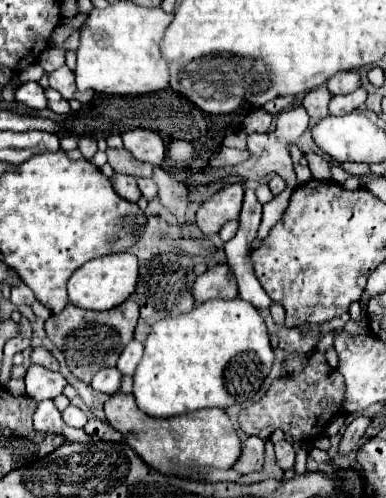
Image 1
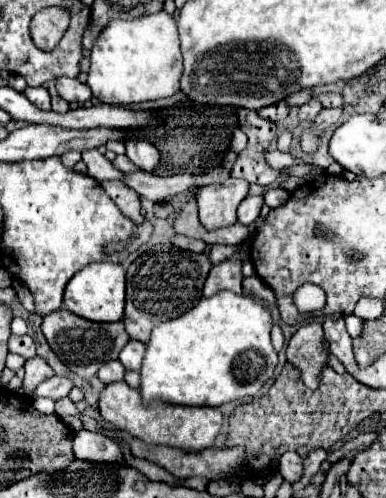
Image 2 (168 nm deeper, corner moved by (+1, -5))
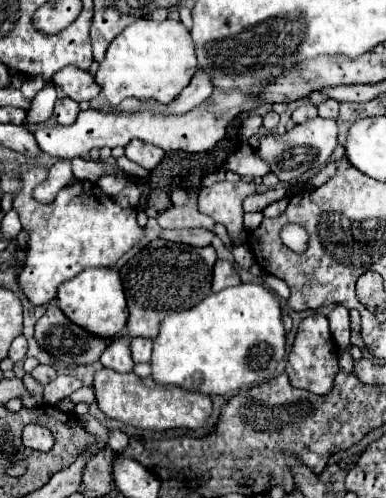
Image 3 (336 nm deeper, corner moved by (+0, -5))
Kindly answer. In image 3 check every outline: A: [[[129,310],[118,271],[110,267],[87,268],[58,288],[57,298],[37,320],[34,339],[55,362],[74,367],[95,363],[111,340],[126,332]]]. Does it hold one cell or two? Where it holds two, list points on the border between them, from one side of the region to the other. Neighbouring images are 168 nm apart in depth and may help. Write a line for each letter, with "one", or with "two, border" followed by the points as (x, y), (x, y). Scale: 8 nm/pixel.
A: two, border (56, 301), (58, 308), (75, 324), (96, 336), (110, 340)

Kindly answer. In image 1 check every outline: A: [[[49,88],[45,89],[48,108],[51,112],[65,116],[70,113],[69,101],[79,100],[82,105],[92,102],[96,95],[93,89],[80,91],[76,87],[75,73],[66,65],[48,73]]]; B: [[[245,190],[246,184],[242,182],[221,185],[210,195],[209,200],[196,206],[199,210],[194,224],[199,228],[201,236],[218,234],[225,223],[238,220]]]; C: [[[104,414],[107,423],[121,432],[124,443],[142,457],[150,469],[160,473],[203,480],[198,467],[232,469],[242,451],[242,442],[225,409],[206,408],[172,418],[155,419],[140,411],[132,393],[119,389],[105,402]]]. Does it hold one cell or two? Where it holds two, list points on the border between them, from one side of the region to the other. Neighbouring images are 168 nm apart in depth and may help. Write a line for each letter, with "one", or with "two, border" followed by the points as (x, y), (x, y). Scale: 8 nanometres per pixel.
A: two, border (49, 87), (56, 89), (68, 101)
B: one
C: one

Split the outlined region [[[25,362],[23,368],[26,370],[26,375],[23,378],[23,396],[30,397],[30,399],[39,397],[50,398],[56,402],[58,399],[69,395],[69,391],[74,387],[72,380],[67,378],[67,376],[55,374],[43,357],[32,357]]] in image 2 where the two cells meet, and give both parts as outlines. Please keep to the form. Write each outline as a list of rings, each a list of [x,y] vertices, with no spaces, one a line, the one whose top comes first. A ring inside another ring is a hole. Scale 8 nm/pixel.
[[[36,356],[25,361],[24,369],[26,370],[23,378],[23,396],[30,397],[42,381],[50,379],[55,372],[50,368],[50,365],[43,357]]]
[[[54,374],[50,379],[46,379],[36,386],[30,399],[44,397],[50,398],[56,402],[58,399],[69,395],[69,391],[72,390],[73,387],[74,384],[72,380],[67,378],[67,376]]]

